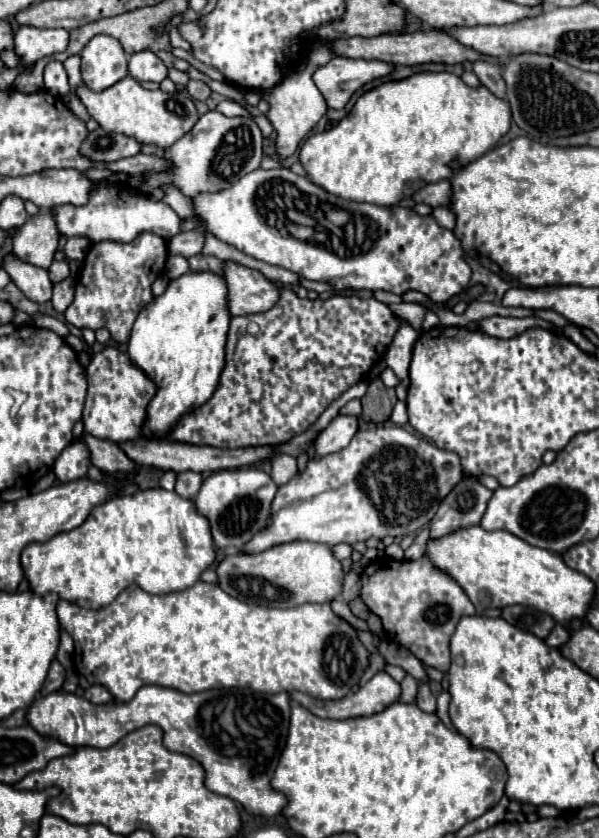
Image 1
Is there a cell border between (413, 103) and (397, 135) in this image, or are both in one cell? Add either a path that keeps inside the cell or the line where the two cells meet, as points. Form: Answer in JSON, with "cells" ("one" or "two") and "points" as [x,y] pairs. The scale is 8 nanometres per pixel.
{"cells":"one","points":[[403,119]]}

